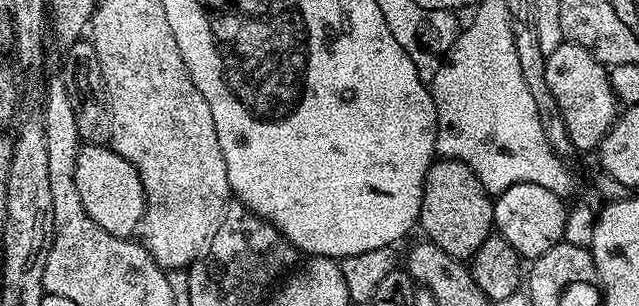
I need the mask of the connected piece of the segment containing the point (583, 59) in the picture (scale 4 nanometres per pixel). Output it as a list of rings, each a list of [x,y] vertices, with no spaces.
[[[565,42],[558,46],[544,61],[546,66],[546,86],[558,102],[558,110],[568,127],[568,137],[573,149],[578,153],[599,149],[601,142],[618,115],[618,101],[608,81],[608,68],[582,46]]]

